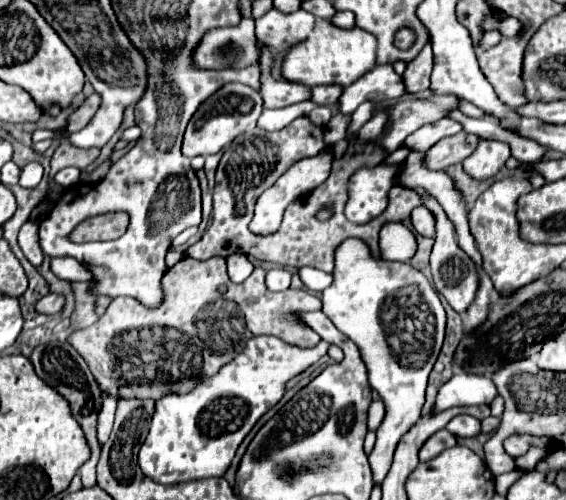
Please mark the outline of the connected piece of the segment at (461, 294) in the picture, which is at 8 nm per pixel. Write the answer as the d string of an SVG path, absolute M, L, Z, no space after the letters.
M416 190L416 192L424 198L426 208L430 208L430 212L436 216L436 242L434 242L434 250L432 250L432 256L430 256L430 266L432 266L432 276L434 276L436 290L446 298L446 302L458 314L464 314L464 310L474 300L474 294L476 294L476 288L478 288L476 268L472 266L472 260L456 246L456 236L454 236L452 222L446 218L446 214L440 208L440 204L436 202L436 198L430 198L424 190Z

